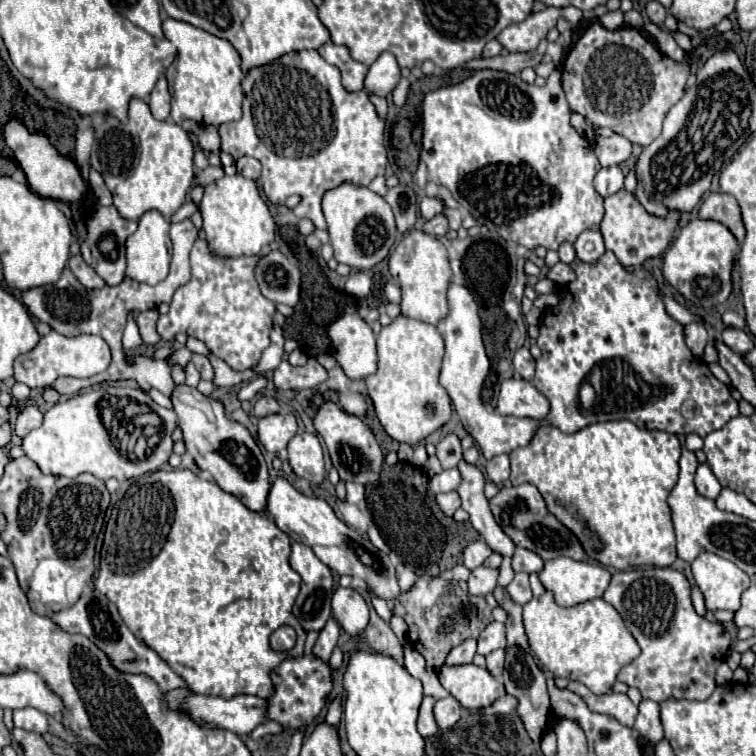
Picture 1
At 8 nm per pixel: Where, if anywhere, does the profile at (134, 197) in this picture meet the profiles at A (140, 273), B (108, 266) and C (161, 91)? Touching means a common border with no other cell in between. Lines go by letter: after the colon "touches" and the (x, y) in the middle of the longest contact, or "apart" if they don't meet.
A: touches (157, 211)
B: touches (121, 215)
C: touches (153, 114)

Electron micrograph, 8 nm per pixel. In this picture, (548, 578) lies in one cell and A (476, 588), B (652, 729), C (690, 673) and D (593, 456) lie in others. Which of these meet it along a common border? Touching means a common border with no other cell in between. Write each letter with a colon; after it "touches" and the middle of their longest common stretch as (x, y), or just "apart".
A: apart
B: apart
C: touches (608, 585)
D: touches (600, 564)

